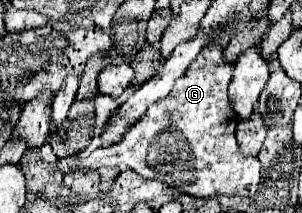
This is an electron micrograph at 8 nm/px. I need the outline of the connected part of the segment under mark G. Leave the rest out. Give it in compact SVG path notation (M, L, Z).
M206 45L188 71L174 83L174 89L160 101L152 103L144 117L130 127L118 145L96 149L90 157L66 157L54 165L68 173L72 169L130 167L144 179L158 179L182 193L194 197L240 195L252 197L262 181L258 157L240 153L234 131L238 115L228 99L228 83L232 79L232 63L226 61L220 45Z

